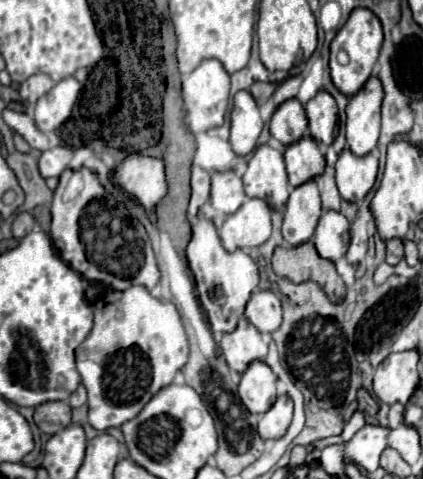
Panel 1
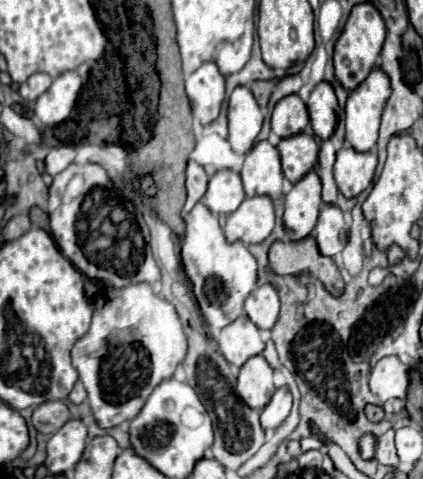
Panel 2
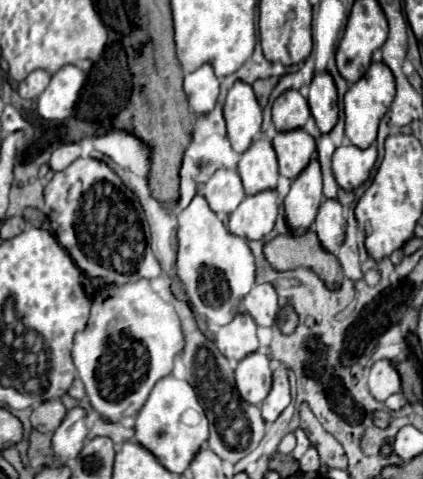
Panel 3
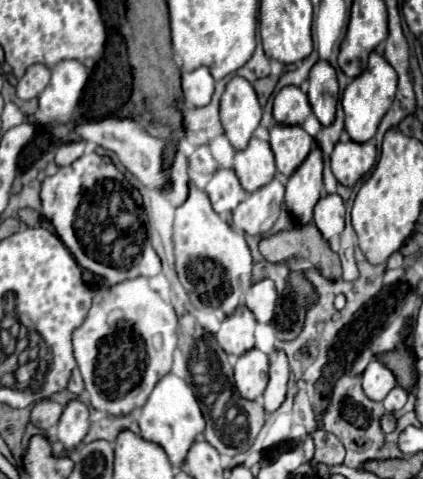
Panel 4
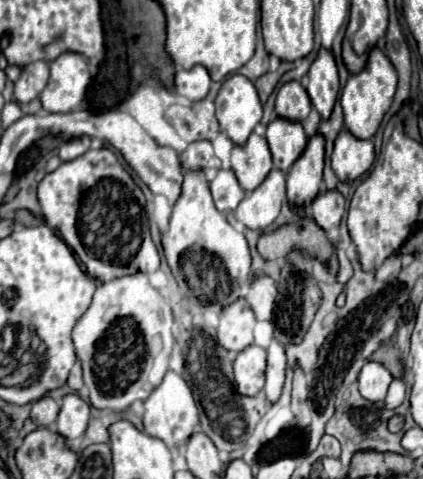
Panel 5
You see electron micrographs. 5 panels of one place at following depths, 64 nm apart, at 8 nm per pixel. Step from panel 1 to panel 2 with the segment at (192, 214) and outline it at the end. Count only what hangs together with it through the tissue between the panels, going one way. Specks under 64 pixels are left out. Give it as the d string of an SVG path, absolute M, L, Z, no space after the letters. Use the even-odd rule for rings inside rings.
M190 160L188 166L186 166L186 204L184 204L184 212L190 212L192 204L196 204L196 200L202 200L206 186L208 186L208 176L206 176L204 168L200 164L196 164L194 160Z

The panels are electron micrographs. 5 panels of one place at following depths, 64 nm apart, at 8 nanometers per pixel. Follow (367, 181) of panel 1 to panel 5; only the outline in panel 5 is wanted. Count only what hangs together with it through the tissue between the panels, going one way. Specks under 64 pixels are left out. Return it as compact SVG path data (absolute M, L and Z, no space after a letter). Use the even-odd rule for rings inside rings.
M342 130L334 142L332 152L332 170L338 180L352 182L362 176L374 162L374 144L372 140L360 140L348 130Z

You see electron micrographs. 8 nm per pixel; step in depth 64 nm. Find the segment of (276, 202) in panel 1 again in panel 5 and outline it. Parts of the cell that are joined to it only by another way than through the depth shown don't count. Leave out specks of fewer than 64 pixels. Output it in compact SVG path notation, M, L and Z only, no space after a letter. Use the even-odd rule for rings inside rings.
M252 132L246 144L232 148L230 162L240 186L246 192L252 192L262 184L264 176L268 176L268 172L272 170L272 156L268 150L268 142Z

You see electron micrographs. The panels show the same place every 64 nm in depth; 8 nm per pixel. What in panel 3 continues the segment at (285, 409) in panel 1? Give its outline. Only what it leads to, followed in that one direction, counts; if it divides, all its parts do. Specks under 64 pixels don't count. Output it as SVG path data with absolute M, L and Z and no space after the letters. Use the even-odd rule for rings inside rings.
M280 364L274 370L274 380L272 380L272 388L268 392L268 396L262 402L262 416L264 420L270 424L274 422L280 412L290 404L290 386L288 386L288 368L284 364Z

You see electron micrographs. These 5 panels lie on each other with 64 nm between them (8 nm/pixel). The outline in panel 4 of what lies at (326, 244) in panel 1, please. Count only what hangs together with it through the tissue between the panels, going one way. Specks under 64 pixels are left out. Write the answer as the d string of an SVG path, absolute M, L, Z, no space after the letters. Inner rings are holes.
M326 194L318 200L314 208L312 222L320 228L322 236L328 240L334 234L340 234L344 230L344 200L338 194Z

